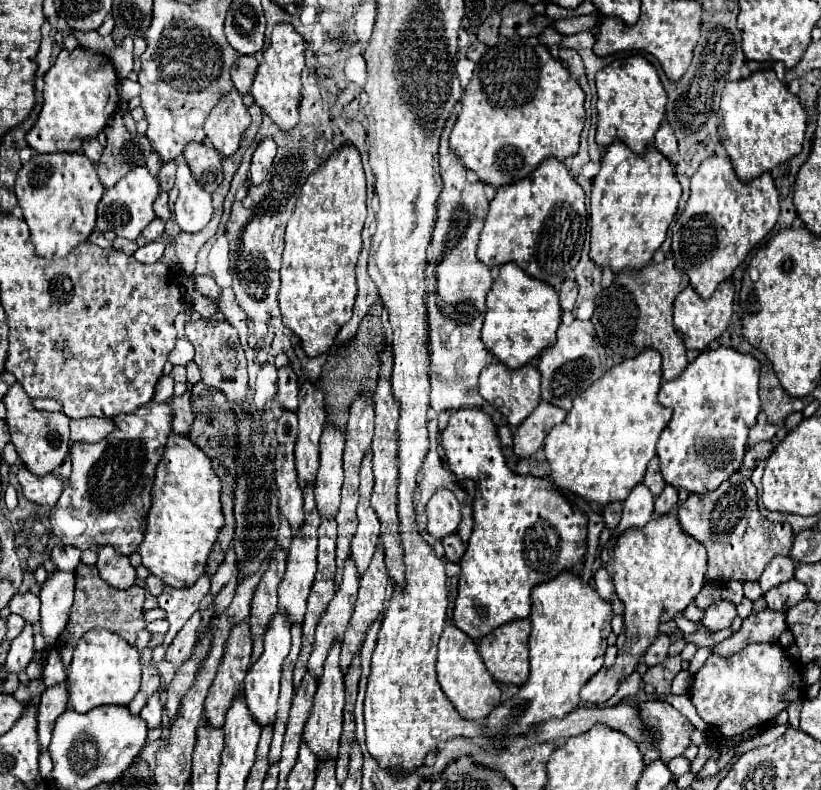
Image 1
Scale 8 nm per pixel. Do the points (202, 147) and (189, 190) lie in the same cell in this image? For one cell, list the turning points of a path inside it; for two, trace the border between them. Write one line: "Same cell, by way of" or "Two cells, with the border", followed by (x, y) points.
Two cells, with the border (181, 159), (188, 163), (194, 180), (206, 192), (211, 193)

